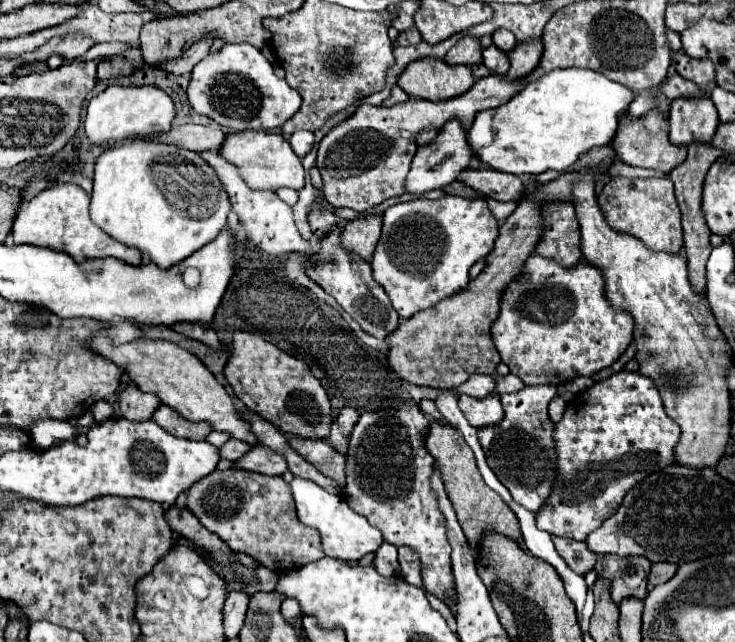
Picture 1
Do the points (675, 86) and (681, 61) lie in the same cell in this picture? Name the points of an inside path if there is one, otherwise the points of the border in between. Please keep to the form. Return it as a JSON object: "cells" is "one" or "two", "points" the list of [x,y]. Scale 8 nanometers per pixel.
{"cells":"two","points":[[674,72],[677,72],[679,75],[681,75],[681,77],[688,79],[690,82],[696,83],[703,91]]}

